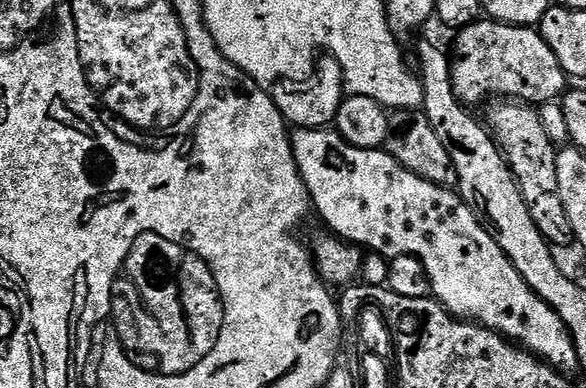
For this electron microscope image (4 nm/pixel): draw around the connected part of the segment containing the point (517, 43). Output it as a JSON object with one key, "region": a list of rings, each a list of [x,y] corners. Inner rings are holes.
{"region":[[[485,17],[464,27],[456,39],[457,44],[451,50],[451,85],[455,85],[455,97],[459,97],[459,101],[470,109],[477,109],[480,103],[485,105],[502,97],[530,105],[552,104],[560,100],[567,90],[567,76],[559,65],[559,57],[551,53],[551,45],[547,45],[540,30],[512,27],[509,23],[498,23]]]}

